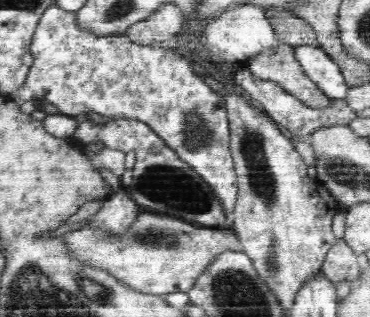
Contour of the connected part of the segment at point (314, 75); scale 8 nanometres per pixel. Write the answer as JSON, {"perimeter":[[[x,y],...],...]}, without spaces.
{"perimeter":[[[301,45],[294,47],[294,50],[303,72],[329,98],[346,98],[350,86],[338,63],[321,46]]]}

